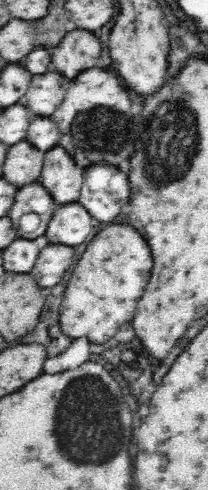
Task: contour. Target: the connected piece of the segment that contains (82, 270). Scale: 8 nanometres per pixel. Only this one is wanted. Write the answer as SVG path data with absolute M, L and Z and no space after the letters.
M116 224L96 234L96 238L86 246L82 258L78 260L70 284L64 292L60 306L62 334L70 338L88 336L92 340L100 340L104 334L104 342L108 342L120 330L120 326L132 318L150 272L150 248L132 226Z

